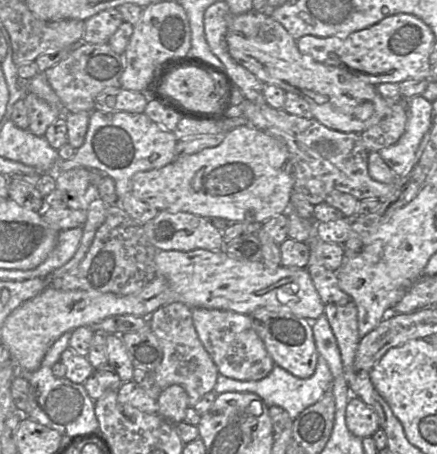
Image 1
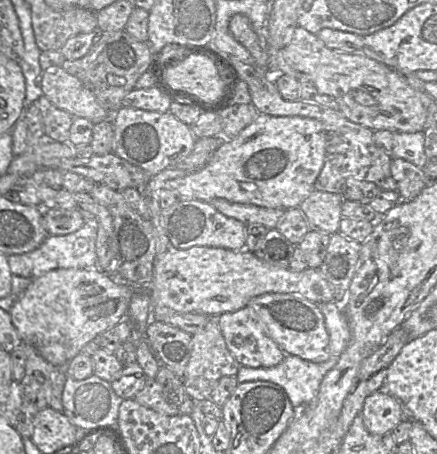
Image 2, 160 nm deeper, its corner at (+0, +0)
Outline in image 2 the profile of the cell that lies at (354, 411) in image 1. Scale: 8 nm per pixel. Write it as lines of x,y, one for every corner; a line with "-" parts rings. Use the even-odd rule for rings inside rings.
378,391
365,399
360,416
372,435
389,434
404,420
412,420
403,405
386,391

